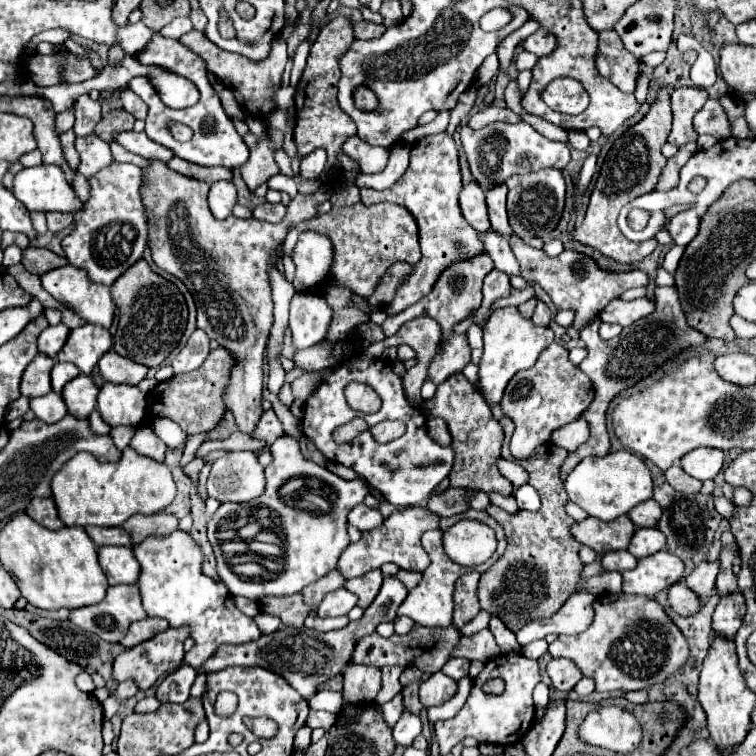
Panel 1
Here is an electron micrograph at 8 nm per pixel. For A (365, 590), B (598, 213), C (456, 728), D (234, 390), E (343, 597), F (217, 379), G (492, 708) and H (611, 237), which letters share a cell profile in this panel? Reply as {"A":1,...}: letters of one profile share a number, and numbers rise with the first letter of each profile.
{"A":1,"B":2,"C":3,"D":4,"E":5,"F":6,"G":3,"H":2}

